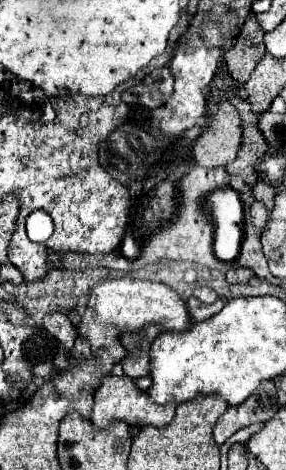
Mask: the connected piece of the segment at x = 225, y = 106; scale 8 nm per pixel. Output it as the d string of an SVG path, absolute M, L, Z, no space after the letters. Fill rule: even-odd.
M225 101L219 105L217 115L199 135L193 147L193 157L199 167L223 167L237 157L243 129L237 109Z

